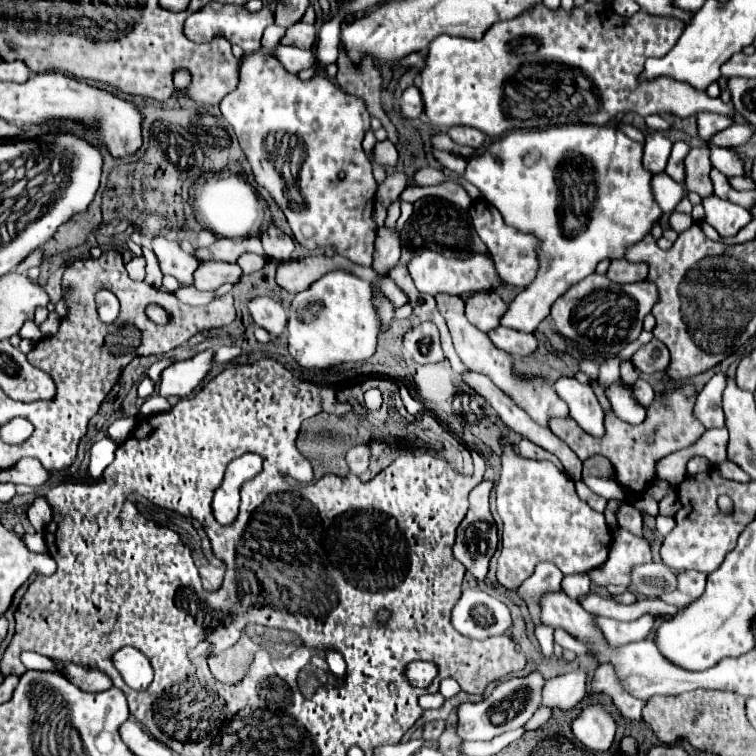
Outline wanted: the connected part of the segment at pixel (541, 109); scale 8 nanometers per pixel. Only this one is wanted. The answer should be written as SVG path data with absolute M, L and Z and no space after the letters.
M588 1L580 7L572 7L572 11L564 11L562 7L552 11L544 3L538 3L534 9L518 15L518 19L492 25L482 39L452 35L440 35L434 39L416 85L424 99L424 115L434 127L468 125L490 137L502 137L512 129L544 129L574 123L608 125L616 113L638 113L640 117L672 113L676 117L690 117L708 111L730 117L738 125L748 125L748 121L734 111L732 105L722 103L722 99L712 99L706 91L698 91L688 83L668 77L650 81L638 79L644 71L644 61L648 57L666 55L676 45L682 31L684 23L676 17L660 17L646 11L638 11L632 17L622 17L616 15L612 5L606 3Z

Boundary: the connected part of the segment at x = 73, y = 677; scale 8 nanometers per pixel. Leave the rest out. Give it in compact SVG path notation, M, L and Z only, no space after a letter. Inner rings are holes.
M56 661L54 665L60 671L64 671L68 675L68 679L72 683L76 683L78 687L82 687L84 691L104 691L104 689L110 689L112 687L112 679L108 679L108 675L104 671L84 669L82 665L64 663L64 661Z

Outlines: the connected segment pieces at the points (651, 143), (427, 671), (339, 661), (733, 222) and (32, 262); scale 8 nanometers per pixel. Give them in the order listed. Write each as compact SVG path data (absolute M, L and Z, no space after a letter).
M660 131L648 133L644 143L644 167L650 173L662 173L670 157L670 147L672 147L672 141L664 133Z
M410 663L408 667L408 679L416 687L428 687L436 677L436 673L438 669L434 663Z
M326 651L326 663L328 663L328 669L336 675L336 677L344 677L346 673L346 663L344 663L344 657L340 655L340 651Z
M710 195L702 201L702 207L706 211L704 221L712 225L722 237L734 237L744 225L750 223L752 215L744 207L730 203L726 199L720 199L718 195Z
M38 249L38 251L34 251L34 253L30 253L30 255L28 255L20 265L18 265L18 269L16 269L16 271L18 271L18 273L26 273L30 267L40 265L40 263L42 263L42 257L44 257L44 255L42 255L42 251L40 251L40 249Z

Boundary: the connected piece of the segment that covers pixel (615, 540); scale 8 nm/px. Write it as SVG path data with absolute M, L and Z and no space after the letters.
M618 528L613 533L608 559L603 568L590 571L589 577L598 586L607 587L612 584L627 587L633 567L650 563L651 560L651 545L647 539Z

